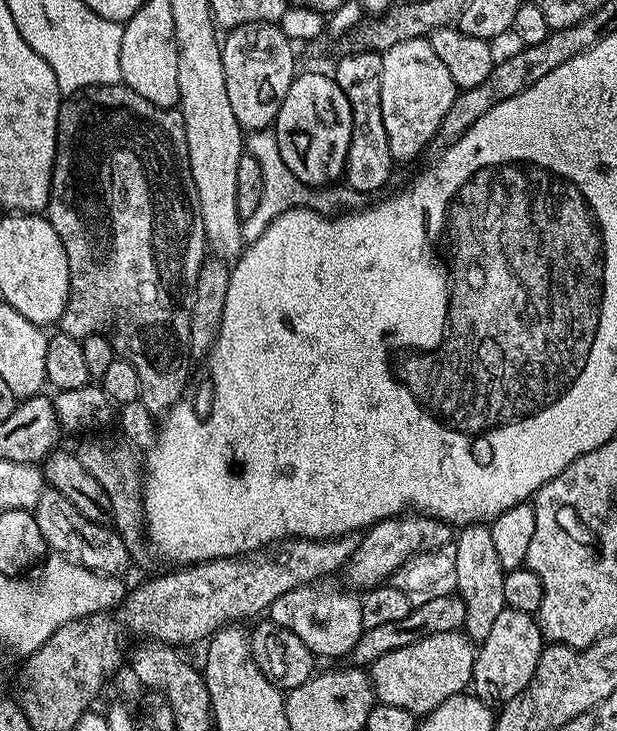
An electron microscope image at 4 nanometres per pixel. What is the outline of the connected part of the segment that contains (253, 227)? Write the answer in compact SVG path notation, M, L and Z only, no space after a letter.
M261 128L259 132L251 133L246 140L246 152L247 155L253 156L258 162L258 166L262 166L262 198L258 202L258 210L254 210L254 214L243 217L242 238L245 245L252 244L264 233L266 226L270 226L270 222L274 222L274 218L278 218L278 214L291 208L307 205L307 207L321 212L323 216L339 216L365 207L365 193L353 188L325 186L310 191L307 184L298 182L298 178L294 178L294 174L290 174L290 166L286 166L286 162L282 162L282 154L278 150L278 138L272 128Z

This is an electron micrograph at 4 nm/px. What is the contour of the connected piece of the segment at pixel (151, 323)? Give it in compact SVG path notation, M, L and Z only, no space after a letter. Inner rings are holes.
M123 82L119 84L95 84L77 92L65 95L58 110L58 126L56 127L56 153L52 167L52 185L48 195L46 209L48 221L58 230L58 238L62 238L62 246L66 250L66 262L70 270L70 286L68 301L58 321L59 331L70 334L70 338L83 340L85 336L107 333L112 328L111 342L115 355L128 360L134 370L138 370L140 383L140 400L154 414L167 413L169 408L181 403L184 387L188 384L188 360L190 361L190 318L192 317L192 301L190 285L196 281L200 273L200 265L206 259L206 241L202 214L198 206L198 194L194 186L194 178L190 174L190 158L186 150L186 126L179 107L163 108L154 106L154 102L146 102L142 94L134 94Z

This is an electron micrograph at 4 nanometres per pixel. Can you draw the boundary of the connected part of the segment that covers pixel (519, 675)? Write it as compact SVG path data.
M506 606L494 621L490 634L479 641L471 682L475 695L489 705L503 706L530 682L545 647L546 641L537 617L533 613Z

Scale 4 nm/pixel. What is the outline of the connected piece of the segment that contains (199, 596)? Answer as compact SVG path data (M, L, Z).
M356 534L323 540L289 538L247 552L245 556L227 556L184 566L165 576L156 576L136 589L133 587L118 608L120 620L140 638L173 646L204 642L225 624L244 622L250 616L267 613L274 598L329 577L330 572L339 573L359 541L360 536Z

